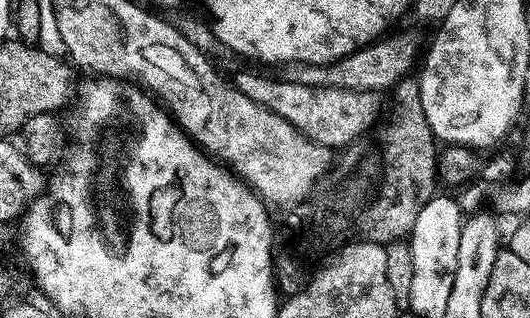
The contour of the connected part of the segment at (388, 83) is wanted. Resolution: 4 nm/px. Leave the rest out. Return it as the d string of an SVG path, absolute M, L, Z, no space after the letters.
M400 32L397 35L394 33L375 39L356 52L324 65L310 65L300 61L283 63L279 69L281 72L278 72L279 79L288 83L308 84L314 87L336 87L354 91L383 92L382 90L386 88L391 89L412 72L410 70L414 64L417 65L420 56L416 35L410 32Z

